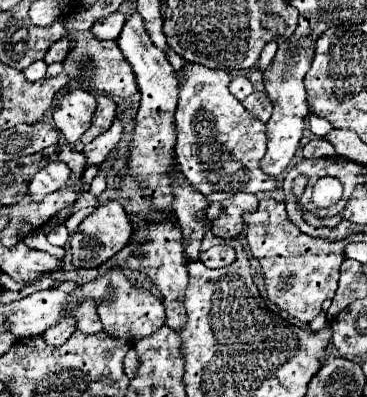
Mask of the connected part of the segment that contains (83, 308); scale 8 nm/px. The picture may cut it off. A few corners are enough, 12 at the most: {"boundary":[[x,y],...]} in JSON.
{"boundary":[[86,299],[74,311],[76,329],[100,333],[96,305]]}

